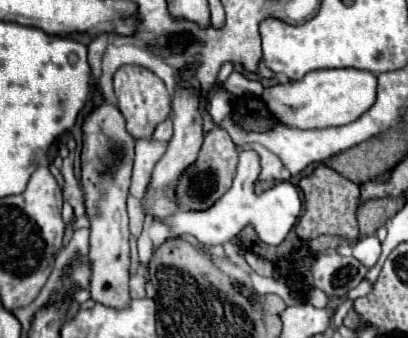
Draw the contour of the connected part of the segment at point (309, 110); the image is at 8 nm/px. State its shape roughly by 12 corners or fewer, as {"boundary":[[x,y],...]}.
{"boundary":[[311,71],[263,89],[279,123],[327,129],[375,103],[377,77]]}

